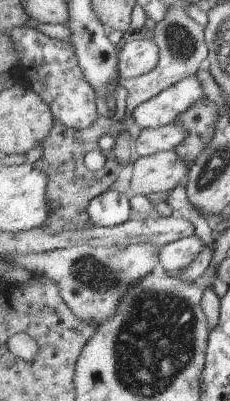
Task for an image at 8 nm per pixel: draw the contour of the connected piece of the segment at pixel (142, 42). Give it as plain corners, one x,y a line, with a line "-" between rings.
142,33
135,34
116,56
119,78
128,80
149,73
158,64
159,51
155,40

